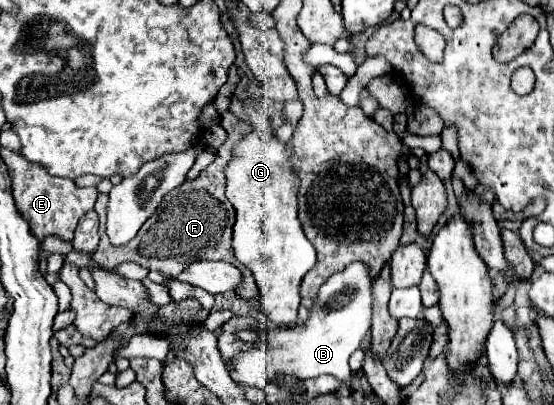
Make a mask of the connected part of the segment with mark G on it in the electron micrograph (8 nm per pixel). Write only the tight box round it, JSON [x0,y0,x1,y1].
[225,103,317,327]

